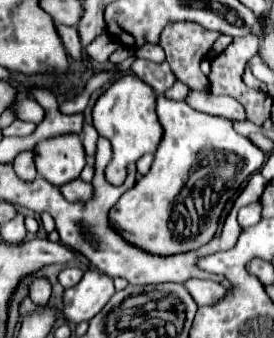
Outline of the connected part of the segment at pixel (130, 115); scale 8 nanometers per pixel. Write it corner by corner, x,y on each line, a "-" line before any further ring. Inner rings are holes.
126,75
118,81
112,83
112,87
102,93
92,109
92,117
94,117
94,127
96,131
110,139
112,149
114,149
114,157
106,169
106,177
110,183
122,183
127,175
128,163
136,163
140,157
144,157
146,153
156,153
160,141
162,141
162,125
154,113
154,91
144,85
144,81
138,81
138,77
134,75

